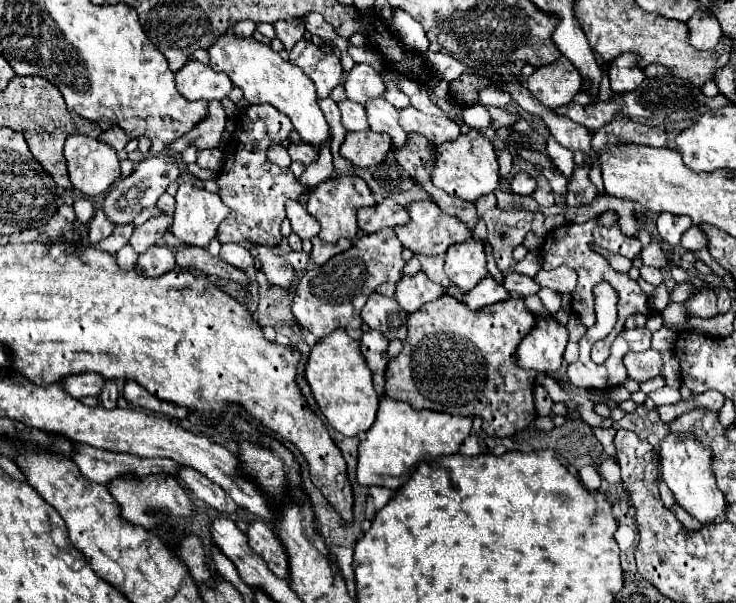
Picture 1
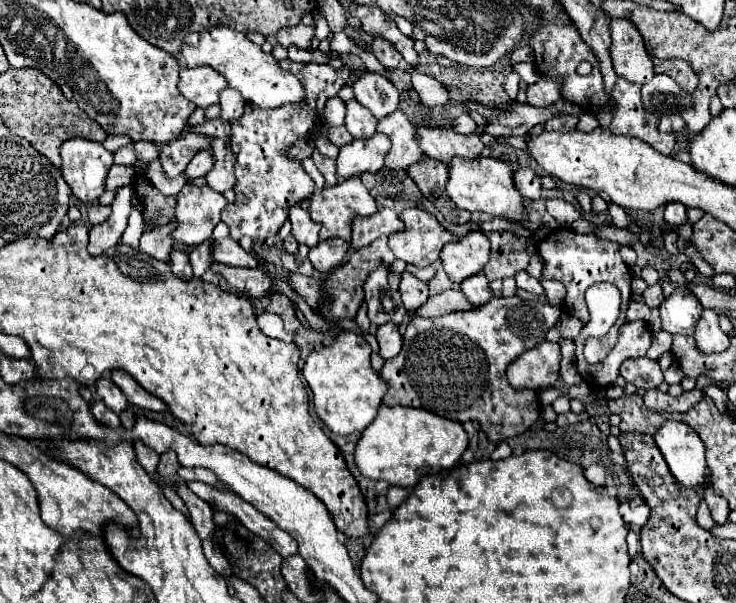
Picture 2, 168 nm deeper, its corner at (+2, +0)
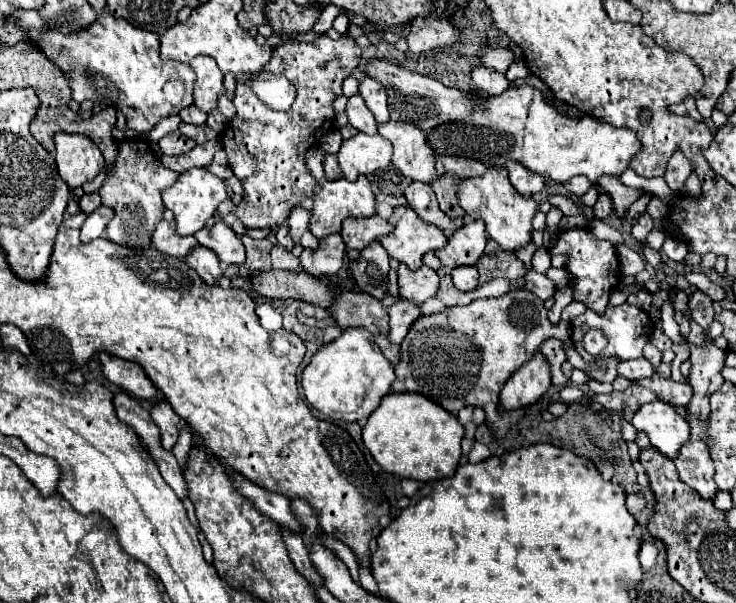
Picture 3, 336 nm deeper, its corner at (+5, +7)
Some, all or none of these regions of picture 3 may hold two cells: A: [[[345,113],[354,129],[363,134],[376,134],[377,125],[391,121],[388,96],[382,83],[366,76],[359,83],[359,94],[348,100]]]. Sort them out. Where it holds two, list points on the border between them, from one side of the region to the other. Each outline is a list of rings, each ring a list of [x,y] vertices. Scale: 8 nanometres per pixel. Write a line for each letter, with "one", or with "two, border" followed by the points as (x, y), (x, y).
A: two, border (359, 94), (368, 109), (377, 124)

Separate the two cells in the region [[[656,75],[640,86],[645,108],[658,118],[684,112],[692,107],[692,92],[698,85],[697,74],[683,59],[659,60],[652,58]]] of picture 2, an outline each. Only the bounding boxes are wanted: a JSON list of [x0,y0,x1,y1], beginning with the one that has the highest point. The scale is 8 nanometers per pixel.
[[652,58,698,94],[640,74,692,118]]

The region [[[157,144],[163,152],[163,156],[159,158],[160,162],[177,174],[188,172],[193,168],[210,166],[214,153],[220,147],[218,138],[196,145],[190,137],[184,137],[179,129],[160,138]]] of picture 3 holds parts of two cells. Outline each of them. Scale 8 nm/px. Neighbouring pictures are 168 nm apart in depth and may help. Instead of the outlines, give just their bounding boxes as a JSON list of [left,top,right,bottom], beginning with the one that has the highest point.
[[157,129,197,157],[160,139,219,174]]

